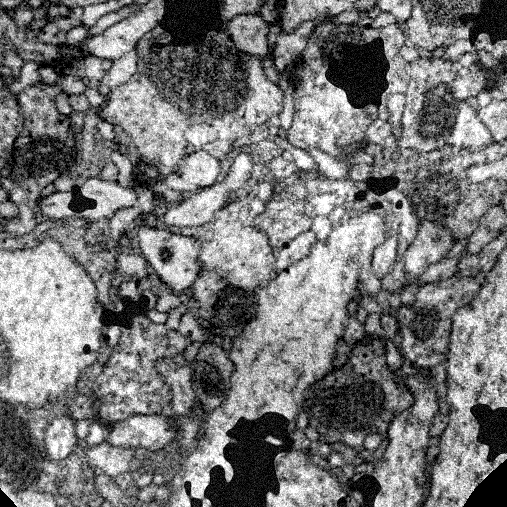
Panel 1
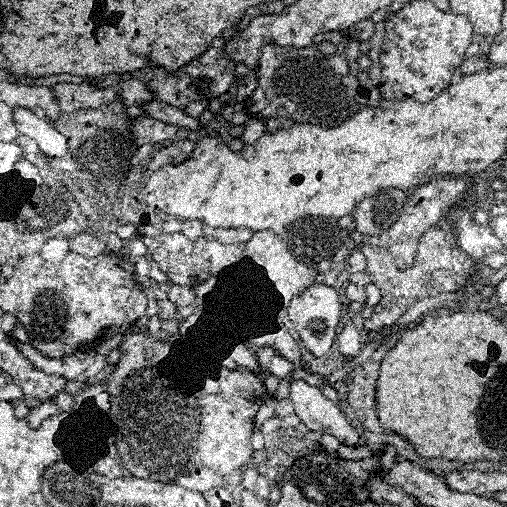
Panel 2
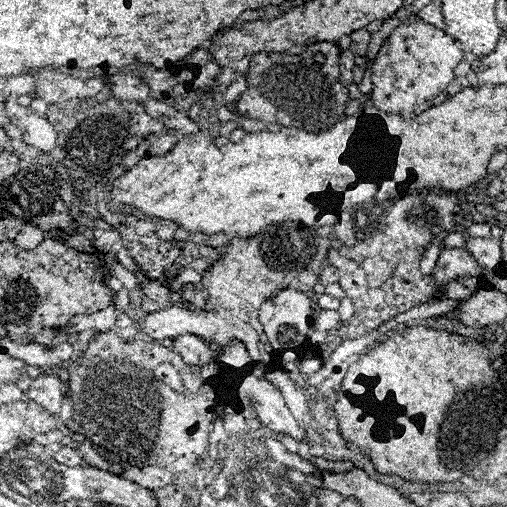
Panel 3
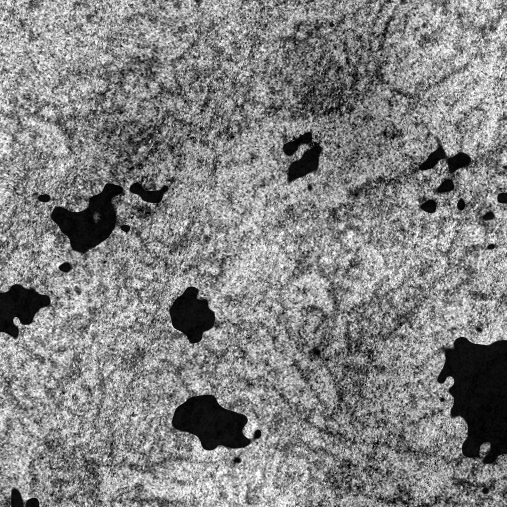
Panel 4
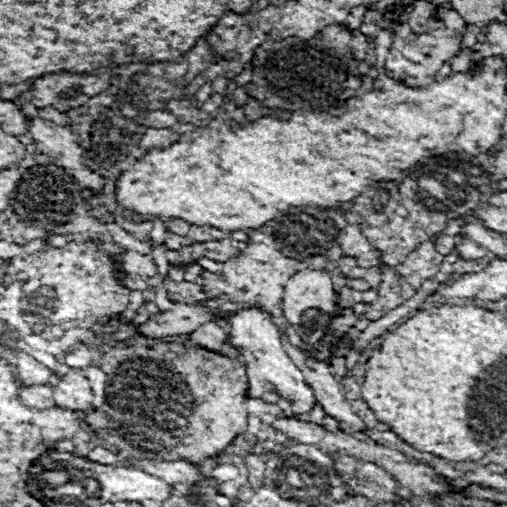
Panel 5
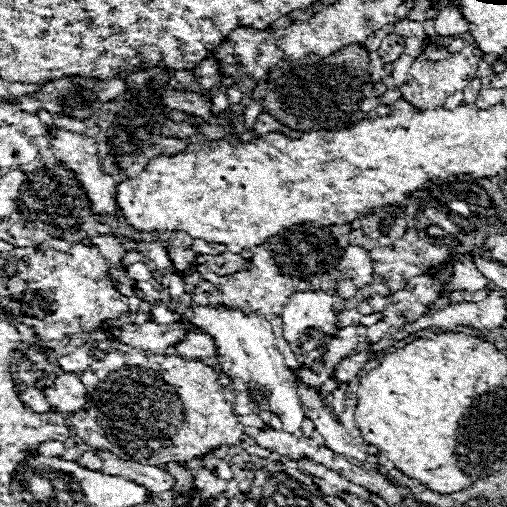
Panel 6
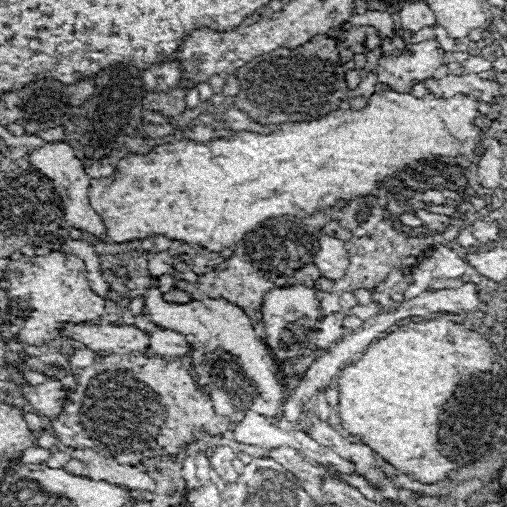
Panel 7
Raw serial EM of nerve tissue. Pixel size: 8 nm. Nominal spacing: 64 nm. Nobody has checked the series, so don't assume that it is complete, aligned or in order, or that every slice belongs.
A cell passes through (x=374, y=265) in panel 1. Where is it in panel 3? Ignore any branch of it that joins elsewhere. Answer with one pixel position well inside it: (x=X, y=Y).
(x=159, y=146)

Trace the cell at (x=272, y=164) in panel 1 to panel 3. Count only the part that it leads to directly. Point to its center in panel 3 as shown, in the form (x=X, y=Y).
(x=153, y=289)

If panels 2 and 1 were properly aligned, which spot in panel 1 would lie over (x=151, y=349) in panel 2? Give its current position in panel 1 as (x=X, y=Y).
(x=257, y=114)

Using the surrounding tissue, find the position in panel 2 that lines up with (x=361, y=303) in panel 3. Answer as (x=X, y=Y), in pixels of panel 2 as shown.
(x=388, y=289)

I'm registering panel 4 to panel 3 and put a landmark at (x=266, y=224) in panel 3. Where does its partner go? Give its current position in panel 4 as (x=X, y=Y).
(x=282, y=212)

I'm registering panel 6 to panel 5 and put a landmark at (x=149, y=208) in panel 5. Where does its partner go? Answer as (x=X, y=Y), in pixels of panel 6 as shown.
(x=153, y=217)

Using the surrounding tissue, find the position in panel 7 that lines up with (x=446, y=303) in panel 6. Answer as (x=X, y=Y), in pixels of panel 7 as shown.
(x=424, y=291)

